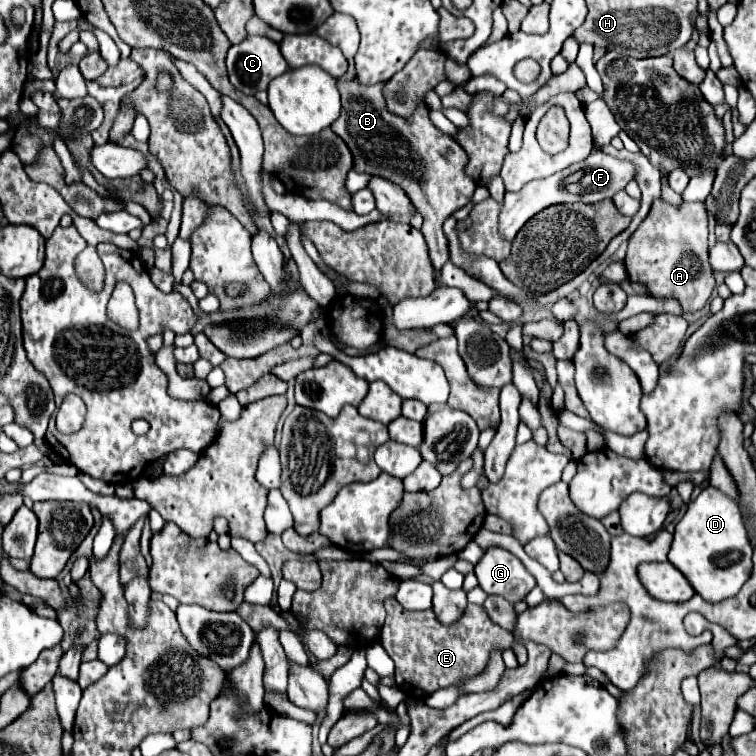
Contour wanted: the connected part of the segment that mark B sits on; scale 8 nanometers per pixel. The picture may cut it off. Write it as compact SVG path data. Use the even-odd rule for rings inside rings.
M357 80L337 82L341 94L341 114L333 122L331 130L339 134L353 152L357 172L377 174L397 182L411 198L413 206L425 220L421 234L429 246L435 274L439 274L441 266L449 260L447 238L441 226L457 208L463 208L475 192L475 182L463 172L467 164L465 150L451 136L431 124L425 104L419 104L409 118L401 118L387 110L385 96L381 92L385 86L383 82L377 86L365 86Z

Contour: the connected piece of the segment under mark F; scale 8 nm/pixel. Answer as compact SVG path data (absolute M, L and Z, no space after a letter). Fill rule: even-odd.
M601 150L591 152L591 156L583 162L577 162L553 176L541 178L541 180L533 180L529 184L525 184L519 192L507 192L505 194L505 202L499 214L499 230L503 238L513 240L515 234L521 230L521 226L533 218L537 212L541 212L547 206L553 204L567 204L567 202L585 202L585 204L593 204L593 202L601 202L605 198L613 198L619 190L623 190L631 180L637 178L637 170L633 166L633 162L627 160L617 160Z

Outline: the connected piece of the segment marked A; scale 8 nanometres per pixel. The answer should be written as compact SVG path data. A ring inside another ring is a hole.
M661 198L653 204L649 216L641 222L629 240L629 250L625 258L627 278L631 282L643 284L653 298L673 298L681 304L683 312L699 312L715 288L713 268L707 258L707 212L701 202L685 202L683 206L671 206Z

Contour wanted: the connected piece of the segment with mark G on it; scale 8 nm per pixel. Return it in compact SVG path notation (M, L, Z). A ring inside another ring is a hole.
M497 546L485 550L481 562L475 564L475 576L487 594L499 594L511 604L525 600L537 584L515 554Z

